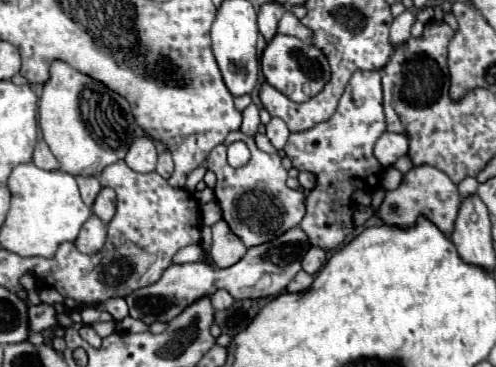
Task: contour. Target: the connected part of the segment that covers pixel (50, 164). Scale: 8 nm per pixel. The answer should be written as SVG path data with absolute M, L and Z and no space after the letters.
M39 140L37 146L35 146L33 164L39 166L39 168L43 168L43 170L59 170L59 162L57 162L57 158L51 154L49 146L47 146L43 140Z

